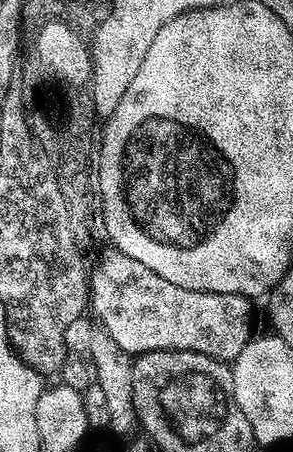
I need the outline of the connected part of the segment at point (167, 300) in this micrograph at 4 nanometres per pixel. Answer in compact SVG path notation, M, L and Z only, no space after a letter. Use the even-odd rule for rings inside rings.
M111 249L110 254L102 258L98 267L93 267L88 278L88 294L92 299L92 310L98 313L102 321L101 329L116 340L120 348L131 356L160 352L161 350L179 350L180 352L196 352L220 362L233 363L240 356L242 349L250 342L250 306L251 299L242 294L221 294L220 292L200 292L180 288L164 280L164 276L156 276L152 268L144 268L140 260L132 260L124 252Z

